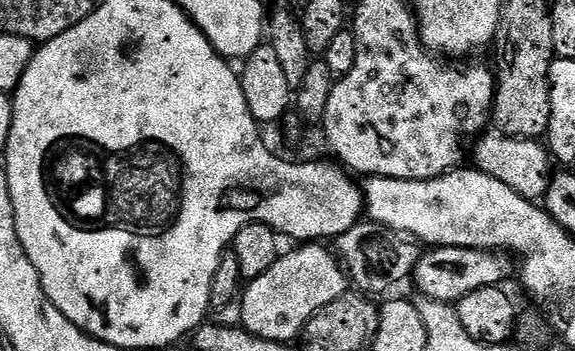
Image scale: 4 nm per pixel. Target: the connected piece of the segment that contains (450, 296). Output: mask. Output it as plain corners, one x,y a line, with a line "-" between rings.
434,247
419,256
412,274
412,282
421,296
437,301
457,303
464,295
484,287
505,286
506,280
516,273
516,261
509,252
489,249
461,249
460,247

